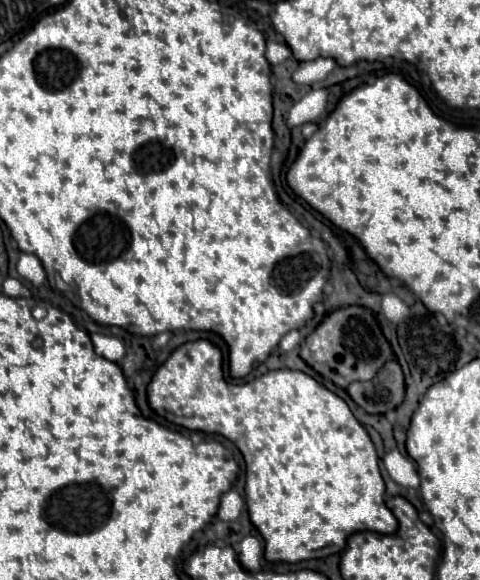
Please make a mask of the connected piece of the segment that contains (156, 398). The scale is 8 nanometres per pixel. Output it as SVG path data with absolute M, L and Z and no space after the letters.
M191 341L177 347L169 359L155 371L147 385L149 407L157 415L181 411L181 427L223 435L233 441L247 463L245 503L251 523L265 539L265 559L271 563L299 563L319 559L345 549L347 537L357 531L375 531L391 535L397 531L397 519L385 505L385 483L377 465L377 451L353 417L347 403L317 383L313 377L279 369L269 371L243 385L231 385L223 379L221 351L209 341Z

